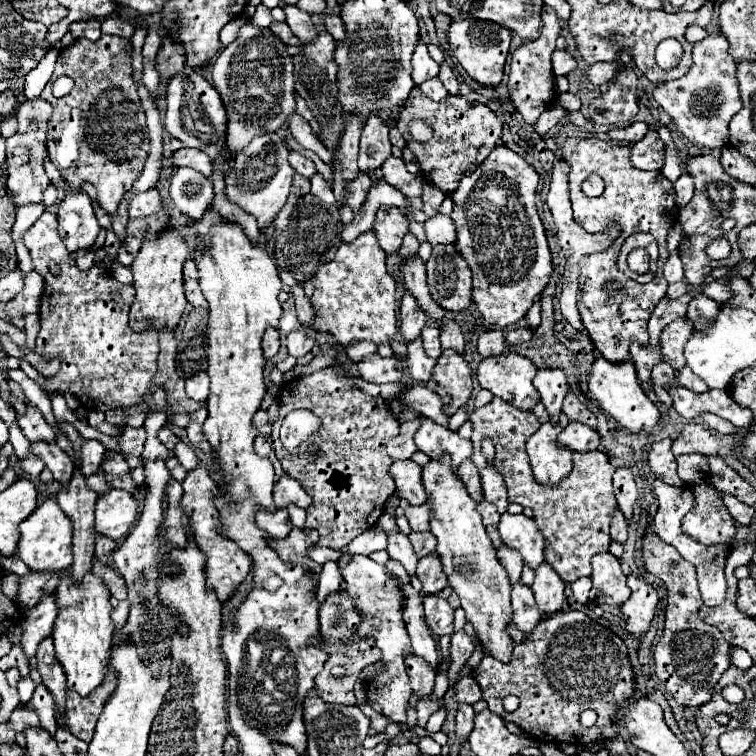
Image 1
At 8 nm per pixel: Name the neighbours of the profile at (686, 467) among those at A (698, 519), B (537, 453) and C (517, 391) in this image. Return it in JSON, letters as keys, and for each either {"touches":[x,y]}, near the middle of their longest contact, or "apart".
{"A":{"touches":[698,480]},"B":"apart","C":"apart"}

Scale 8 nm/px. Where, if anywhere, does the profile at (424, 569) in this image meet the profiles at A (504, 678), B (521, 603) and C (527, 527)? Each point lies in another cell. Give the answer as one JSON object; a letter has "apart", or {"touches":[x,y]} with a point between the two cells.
{"A":"apart","B":"apart","C":"apart"}

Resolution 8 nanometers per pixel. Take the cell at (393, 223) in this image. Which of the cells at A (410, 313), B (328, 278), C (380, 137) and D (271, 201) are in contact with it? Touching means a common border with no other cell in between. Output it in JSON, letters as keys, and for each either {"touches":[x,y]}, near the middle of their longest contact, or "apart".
{"A":"apart","B":{"touches":[378,242]},"C":"apart","D":"apart"}

